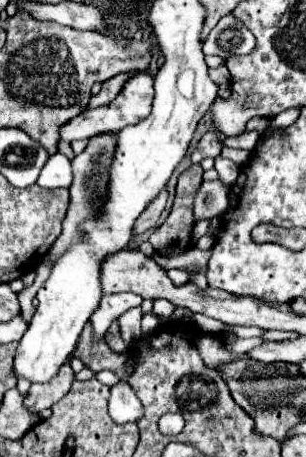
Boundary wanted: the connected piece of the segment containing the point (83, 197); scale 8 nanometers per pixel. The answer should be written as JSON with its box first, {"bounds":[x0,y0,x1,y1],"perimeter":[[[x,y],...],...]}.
{"bounds":[18,135,116,324],"perimeter":[[[98,135],[98,137],[90,139],[88,147],[80,155],[76,155],[72,159],[74,181],[72,181],[72,187],[70,187],[70,209],[68,209],[66,219],[62,223],[62,235],[56,239],[56,243],[52,245],[52,249],[48,251],[44,261],[36,267],[36,281],[34,281],[34,285],[18,294],[22,315],[27,324],[30,323],[36,309],[32,301],[36,297],[38,289],[44,285],[46,277],[50,275],[54,259],[58,259],[70,245],[74,245],[74,241],[82,241],[82,233],[80,233],[78,225],[82,225],[82,221],[86,221],[86,217],[94,215],[102,207],[102,201],[106,201],[106,171],[110,169],[110,161],[114,157],[114,141],[116,141],[116,135]]]}

